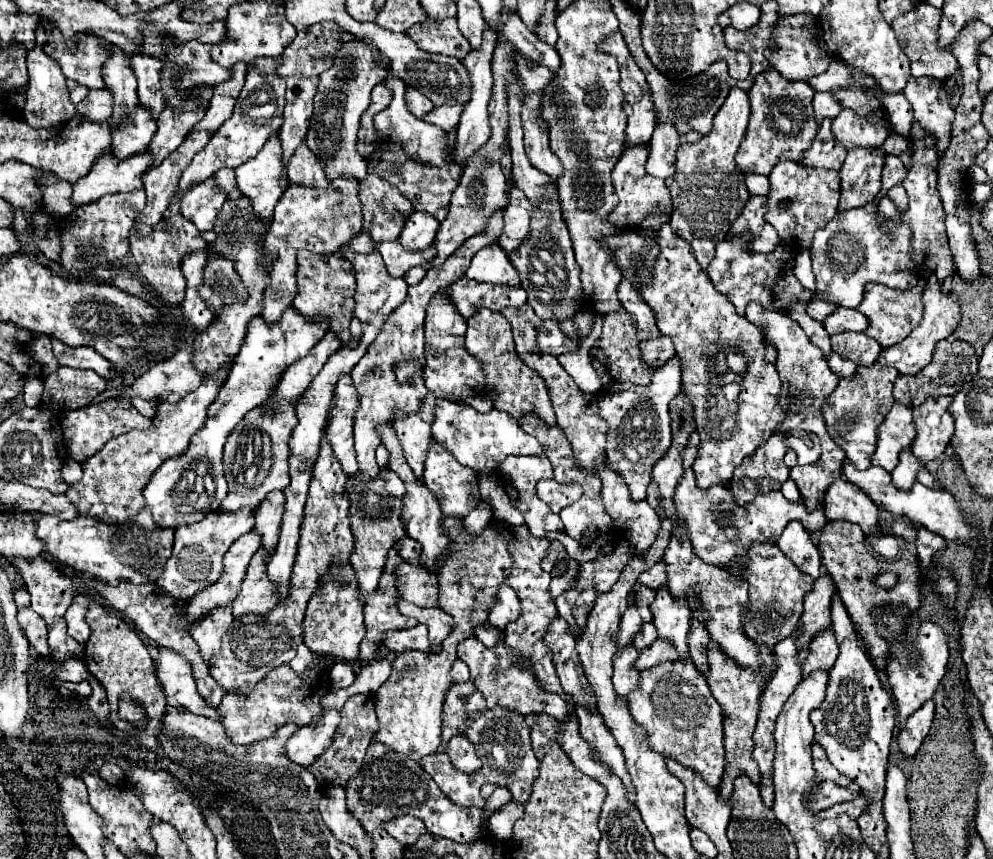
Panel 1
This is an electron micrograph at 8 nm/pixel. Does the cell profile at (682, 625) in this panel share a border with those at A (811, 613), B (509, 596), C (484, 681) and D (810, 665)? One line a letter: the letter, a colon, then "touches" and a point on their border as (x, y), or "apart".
A: apart
B: apart
C: apart
D: apart

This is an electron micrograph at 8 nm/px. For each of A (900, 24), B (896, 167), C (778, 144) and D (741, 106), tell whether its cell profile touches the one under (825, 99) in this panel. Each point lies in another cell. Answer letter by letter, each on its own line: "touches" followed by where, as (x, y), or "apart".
A: apart
B: apart
C: touches (813, 110)
D: apart

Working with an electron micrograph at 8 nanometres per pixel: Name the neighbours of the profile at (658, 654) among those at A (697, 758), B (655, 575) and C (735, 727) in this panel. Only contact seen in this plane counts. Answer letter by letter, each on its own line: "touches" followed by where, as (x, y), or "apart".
A: touches (660, 663)
B: apart
C: apart

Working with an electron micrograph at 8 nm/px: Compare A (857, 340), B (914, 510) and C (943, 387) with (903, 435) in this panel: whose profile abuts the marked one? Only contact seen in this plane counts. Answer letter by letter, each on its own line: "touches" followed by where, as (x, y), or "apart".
A: apart
B: touches (881, 467)
C: touches (903, 404)

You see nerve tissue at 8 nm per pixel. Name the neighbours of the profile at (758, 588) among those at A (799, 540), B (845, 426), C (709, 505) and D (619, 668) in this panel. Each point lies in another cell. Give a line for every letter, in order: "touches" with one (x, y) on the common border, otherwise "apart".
A: touches (793, 563)
B: apart
C: touches (749, 549)
D: apart

